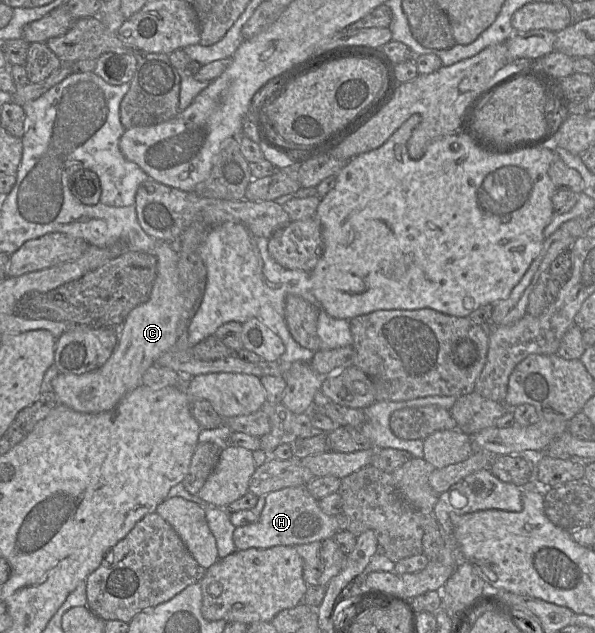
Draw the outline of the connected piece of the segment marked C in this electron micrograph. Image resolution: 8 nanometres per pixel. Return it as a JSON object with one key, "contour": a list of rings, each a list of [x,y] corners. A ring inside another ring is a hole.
{"contour":[[[156,241],[157,275],[151,296],[130,311],[119,327],[117,345],[103,366],[80,375],[60,373],[52,380],[52,390],[59,404],[81,413],[110,411],[131,391],[143,385],[143,375],[158,357],[175,346],[177,327],[183,307],[179,280],[179,253],[170,241]]]}

